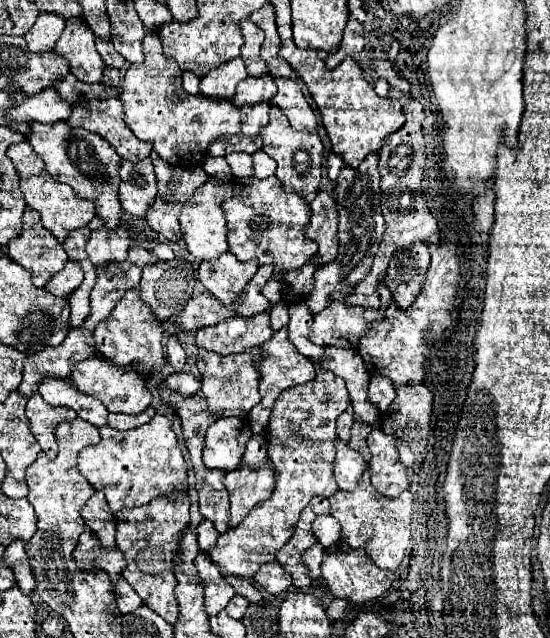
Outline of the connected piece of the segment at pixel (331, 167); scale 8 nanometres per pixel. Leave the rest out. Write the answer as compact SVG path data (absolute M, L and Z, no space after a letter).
M328 154L328 158L326 158L326 164L328 164L328 168L326 168L326 172L328 172L328 178L334 182L336 178L338 178L338 172L342 170L342 166L344 166L344 162L342 162L342 158L340 158L340 154Z

